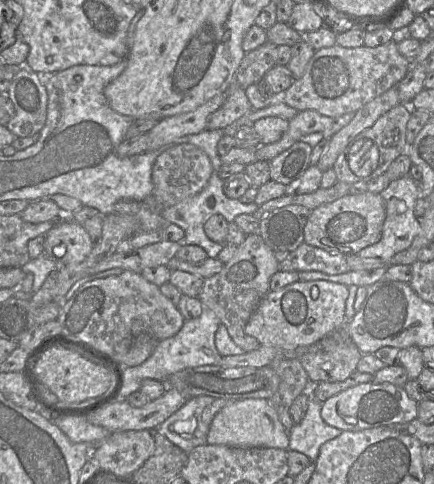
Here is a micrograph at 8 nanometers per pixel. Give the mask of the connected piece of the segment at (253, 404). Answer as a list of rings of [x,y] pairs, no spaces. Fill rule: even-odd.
[[[267,399],[229,401],[213,418],[207,443],[240,448],[268,447],[289,450],[289,432]]]

